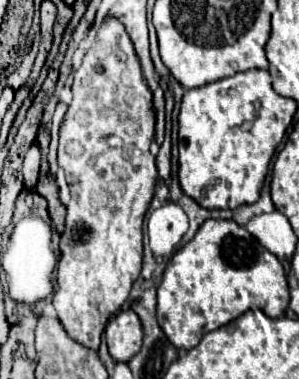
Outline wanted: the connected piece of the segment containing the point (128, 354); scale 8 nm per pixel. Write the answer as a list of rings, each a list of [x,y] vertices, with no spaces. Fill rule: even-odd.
[[[133,310],[115,314],[107,324],[105,340],[115,362],[129,362],[129,358],[133,358],[137,350],[141,350],[143,328],[139,316]]]

